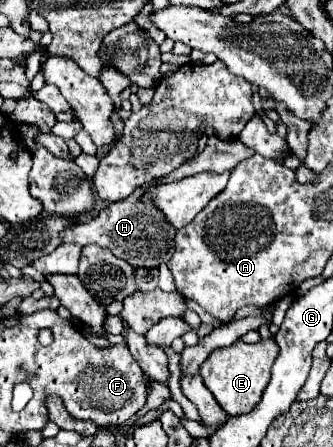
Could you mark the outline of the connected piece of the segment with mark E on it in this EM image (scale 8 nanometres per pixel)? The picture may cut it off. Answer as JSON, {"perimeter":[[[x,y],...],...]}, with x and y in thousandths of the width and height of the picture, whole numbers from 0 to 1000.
{"perimeter":[[[799,758],[763,772],[709,763],[691,776],[637,785],[625,803],[601,817],[601,839],[613,848],[613,861],[637,875],[643,893],[661,902],[661,911],[685,928],[727,928],[727,924],[757,919],[769,902],[781,897],[811,852],[811,821],[817,821],[817,808],[829,803],[829,790],[835,781],[829,781],[823,758]]]}

